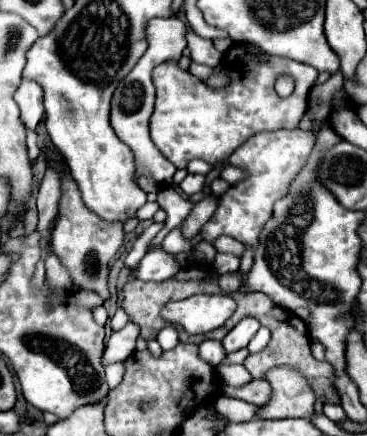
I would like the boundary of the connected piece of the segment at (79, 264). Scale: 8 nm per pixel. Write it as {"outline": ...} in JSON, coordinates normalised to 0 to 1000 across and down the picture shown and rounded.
{"outline":[[[144,349],[128,358],[128,385],[150,385],[172,422],[172,454],[161,459],[161,486],[155,486],[155,509],[150,509],[144,550],[139,550],[144,583],[172,601],[172,610],[183,615],[193,633],[193,647],[215,665],[264,670],[275,683],[292,688],[297,683],[297,656],[292,656],[297,596],[308,596],[308,587],[335,560],[335,518],[324,509],[319,514],[281,509],[275,500],[264,500],[253,486],[232,477],[232,468],[221,463],[215,431],[204,413],[193,408],[183,376],[161,349]]]}

